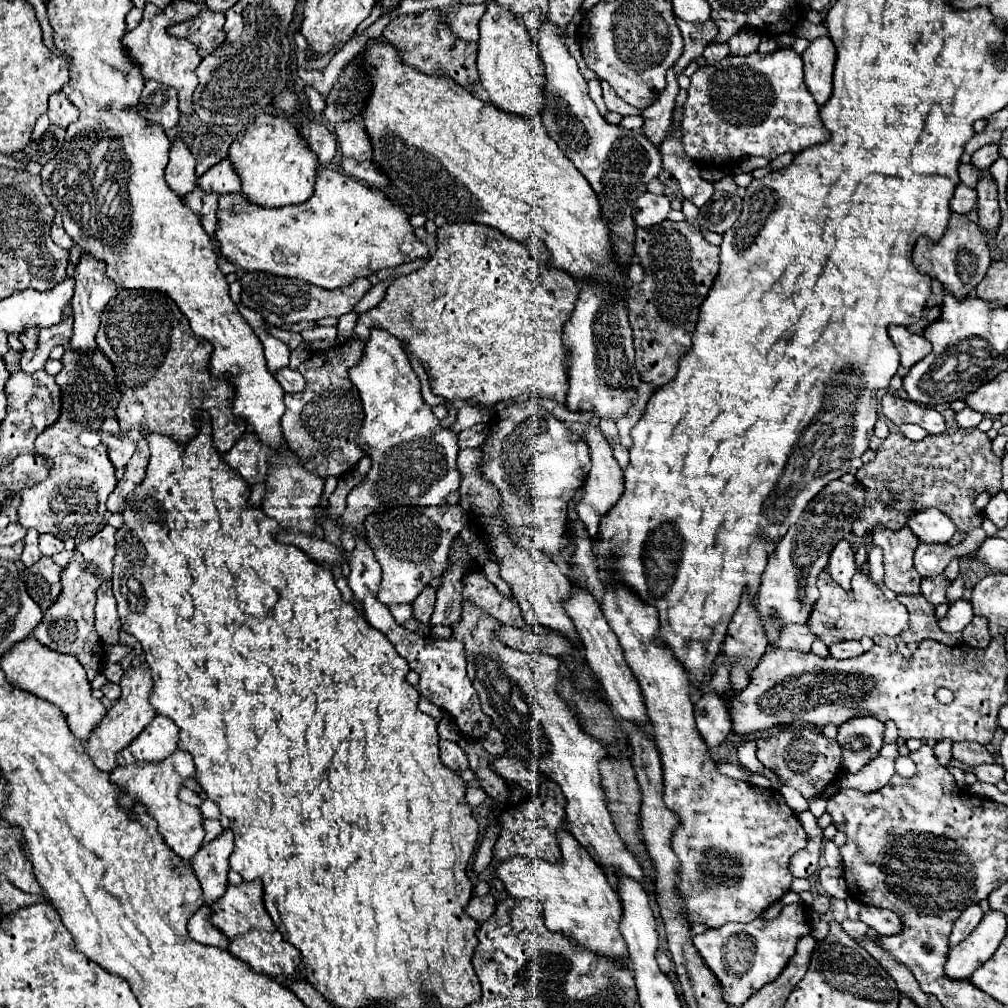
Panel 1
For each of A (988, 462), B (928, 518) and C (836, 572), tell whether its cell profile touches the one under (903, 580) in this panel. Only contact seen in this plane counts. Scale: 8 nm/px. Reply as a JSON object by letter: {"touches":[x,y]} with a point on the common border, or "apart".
{"A":{"touches":[888,527]},"B":{"touches":[913,532]},"C":"apart"}

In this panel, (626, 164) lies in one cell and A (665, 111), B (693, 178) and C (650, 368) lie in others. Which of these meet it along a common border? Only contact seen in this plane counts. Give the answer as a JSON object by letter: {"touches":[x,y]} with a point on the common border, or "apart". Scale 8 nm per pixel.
{"A":{"touches":[649,139]},"B":{"touches":[661,158]},"C":{"touches":[633,243]}}

